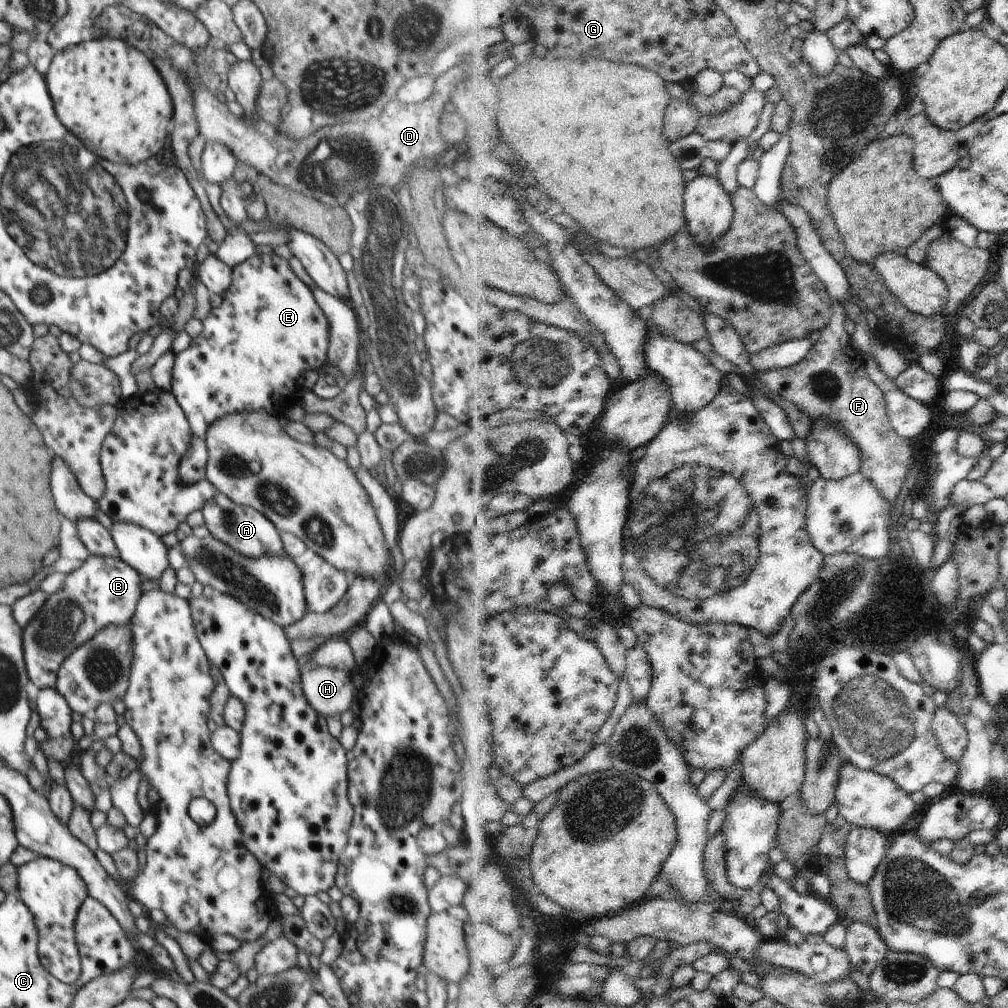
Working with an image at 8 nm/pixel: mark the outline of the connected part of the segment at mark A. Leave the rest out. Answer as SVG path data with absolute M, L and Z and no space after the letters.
M217 492L204 504L201 511L210 534L246 558L260 558L266 554L268 556L288 556L284 552L282 536L276 530L276 526L272 524L272 520L268 520L257 510L232 502L225 494Z

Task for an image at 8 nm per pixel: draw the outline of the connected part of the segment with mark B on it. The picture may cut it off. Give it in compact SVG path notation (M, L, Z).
M90 555L88 560L76 568L74 572L66 575L64 588L49 594L44 606L38 610L38 614L30 620L28 626L23 628L22 650L24 650L24 664L28 678L38 688L55 688L57 672L66 657L73 651L88 642L96 632L110 624L128 624L136 610L138 599L142 596L140 588L143 578L128 563L121 558L110 558L110 556Z

